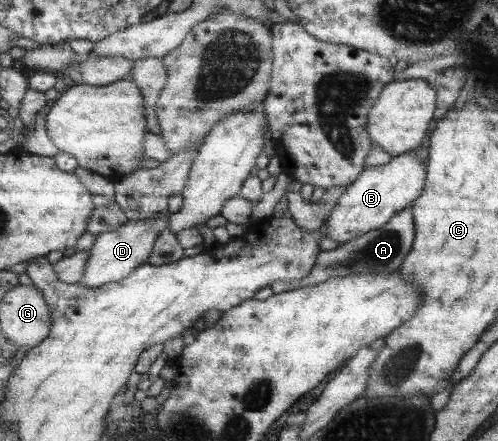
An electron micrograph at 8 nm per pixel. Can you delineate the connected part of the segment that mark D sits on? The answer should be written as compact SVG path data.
M166 210L161 213L160 217L156 216L149 220L130 220L118 231L98 235L91 248L90 263L78 284L87 288L97 288L130 277L150 259L154 245L158 241L158 235L169 229L170 222L171 213Z

